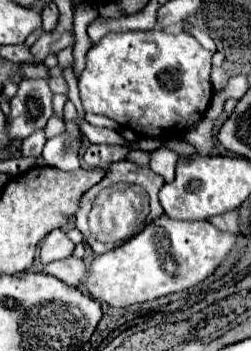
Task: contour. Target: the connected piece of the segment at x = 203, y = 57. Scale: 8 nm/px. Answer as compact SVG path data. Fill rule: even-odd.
M153 29L153 31L107 33L97 45L93 45L93 47L89 49L89 53L87 53L87 67L85 67L85 71L81 73L81 77L79 77L79 95L81 95L81 101L83 101L85 113L99 113L99 115L105 115L105 117L117 121L121 127L131 129L131 131L137 133L139 137L177 139L177 137L181 137L181 135L185 133L187 125L191 127L193 123L197 123L197 121L201 121L201 119L205 117L205 111L207 111L207 107L209 107L209 103L211 103L211 97L213 97L213 87L211 87L211 81L209 81L211 57L213 57L213 55L211 55L207 49L203 49L201 43L199 43L193 35L189 35L189 33L185 33L185 31L181 31L181 33L177 33L177 35L165 33L165 31L155 31L155 29Z

